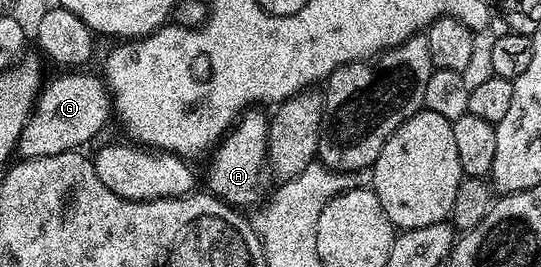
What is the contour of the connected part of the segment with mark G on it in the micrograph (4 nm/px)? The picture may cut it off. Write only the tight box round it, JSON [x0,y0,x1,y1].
[16,71,111,158]

